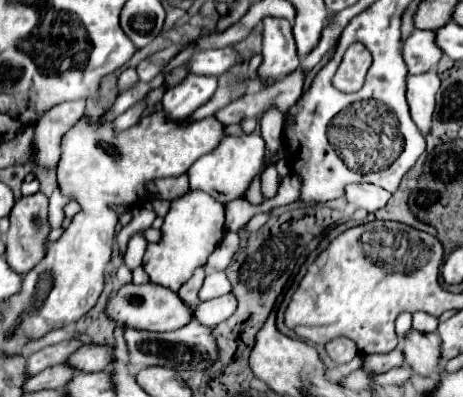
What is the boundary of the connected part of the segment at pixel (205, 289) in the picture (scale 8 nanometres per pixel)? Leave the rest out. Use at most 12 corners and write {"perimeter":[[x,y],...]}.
{"perimeter":[[210,272],[200,300],[228,294],[232,288],[224,272]]}

